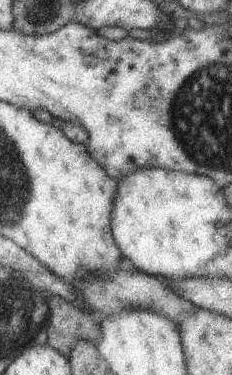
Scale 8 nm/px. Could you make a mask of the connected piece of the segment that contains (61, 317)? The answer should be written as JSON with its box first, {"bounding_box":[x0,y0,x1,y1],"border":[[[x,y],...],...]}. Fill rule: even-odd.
{"bounding_box":[45,293,102,358],"border":[[[45,293],[47,314],[46,345],[68,358],[78,340],[98,344],[102,338],[99,323],[88,312],[82,312],[60,296]]]}

